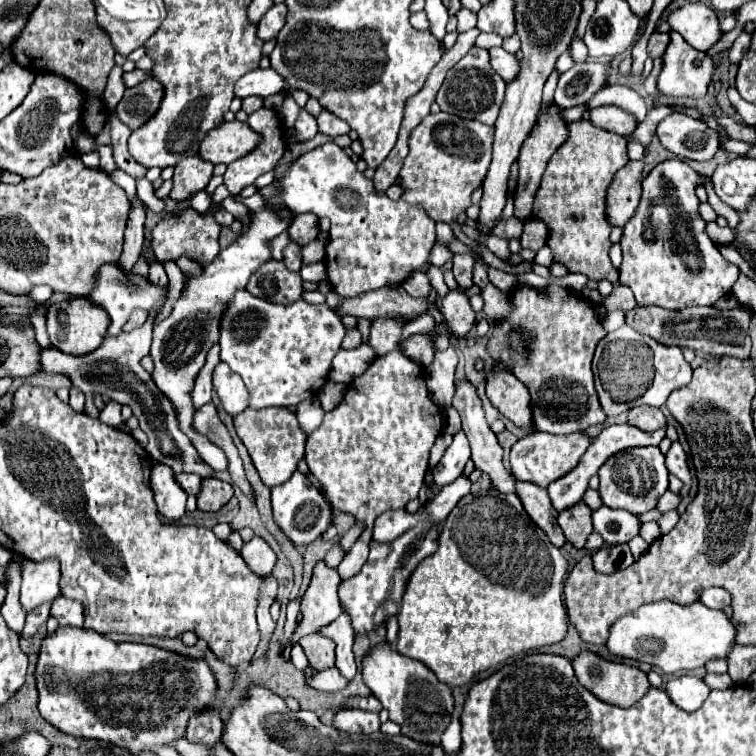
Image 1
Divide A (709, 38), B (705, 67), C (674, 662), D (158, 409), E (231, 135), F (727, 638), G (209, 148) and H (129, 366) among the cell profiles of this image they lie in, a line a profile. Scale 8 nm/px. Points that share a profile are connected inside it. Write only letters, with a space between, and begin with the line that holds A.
A
B
C F
D H
E G

